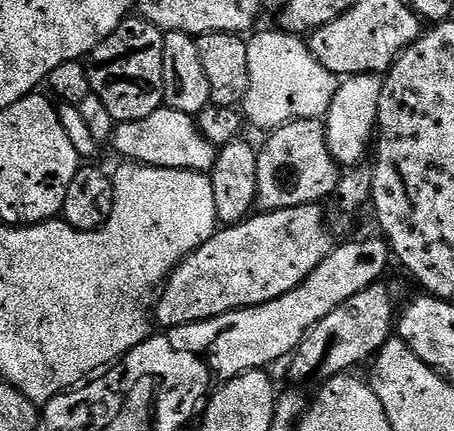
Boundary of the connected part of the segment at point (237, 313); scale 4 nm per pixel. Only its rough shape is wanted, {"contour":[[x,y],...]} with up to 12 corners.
{"contour":[[387,242],[337,245],[266,304],[173,326],[225,379],[294,354],[334,308],[383,279]]}

